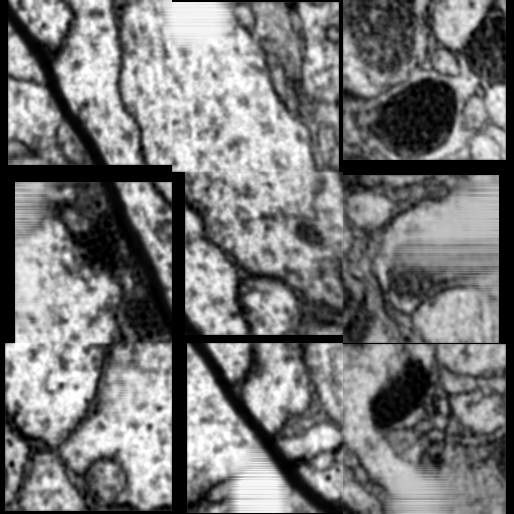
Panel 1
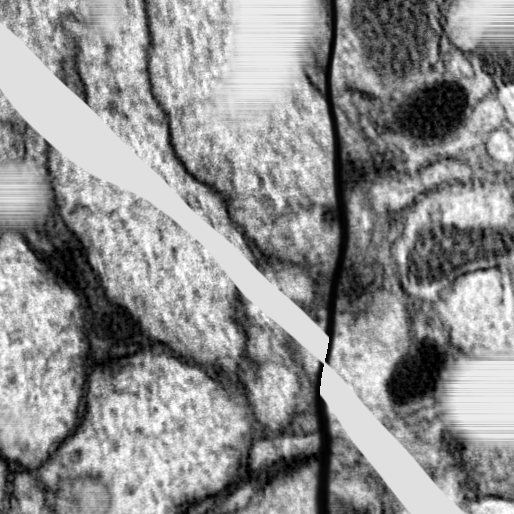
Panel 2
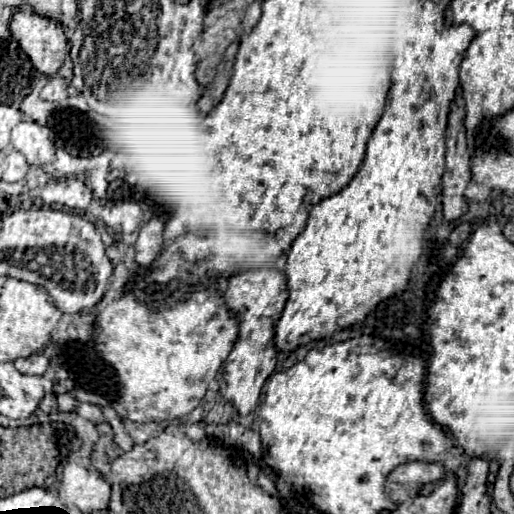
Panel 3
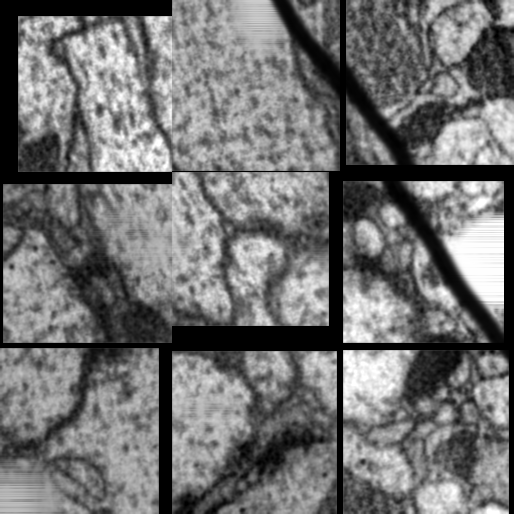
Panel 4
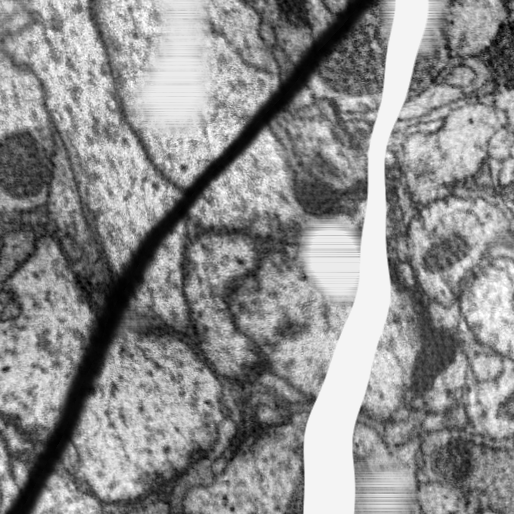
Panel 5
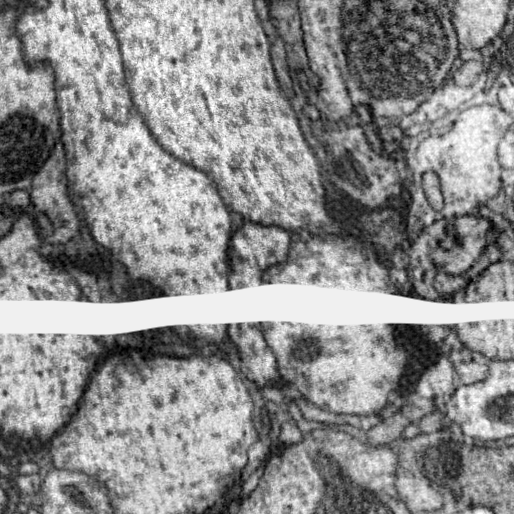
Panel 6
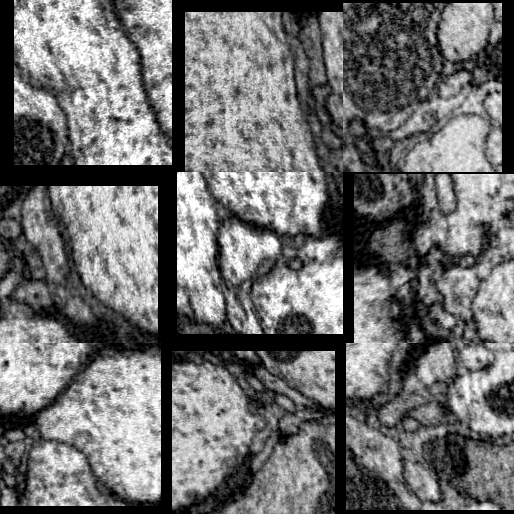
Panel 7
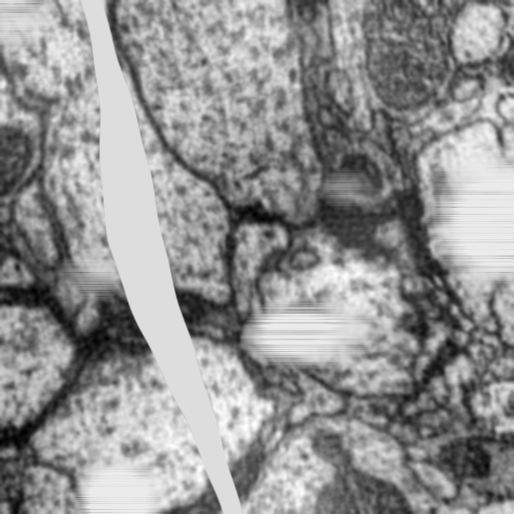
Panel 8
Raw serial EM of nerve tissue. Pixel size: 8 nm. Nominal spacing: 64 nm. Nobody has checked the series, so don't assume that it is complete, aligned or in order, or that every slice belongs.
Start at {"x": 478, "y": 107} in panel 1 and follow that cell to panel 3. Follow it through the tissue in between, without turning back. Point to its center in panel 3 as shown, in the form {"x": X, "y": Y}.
{"x": 36, "y": 143}

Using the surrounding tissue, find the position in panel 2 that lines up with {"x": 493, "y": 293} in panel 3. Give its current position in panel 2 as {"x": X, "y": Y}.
{"x": 21, "y": 306}

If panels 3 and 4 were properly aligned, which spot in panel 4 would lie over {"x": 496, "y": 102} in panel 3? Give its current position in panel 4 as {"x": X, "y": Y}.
{"x": 36, "y": 111}

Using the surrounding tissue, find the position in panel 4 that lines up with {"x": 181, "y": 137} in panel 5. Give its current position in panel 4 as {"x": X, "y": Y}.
{"x": 191, "y": 124}

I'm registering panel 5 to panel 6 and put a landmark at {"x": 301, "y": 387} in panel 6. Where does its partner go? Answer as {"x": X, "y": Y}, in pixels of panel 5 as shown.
{"x": 281, "y": 366}

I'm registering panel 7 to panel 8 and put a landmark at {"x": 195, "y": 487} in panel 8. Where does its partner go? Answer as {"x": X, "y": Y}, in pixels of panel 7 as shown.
{"x": 211, "y": 481}

